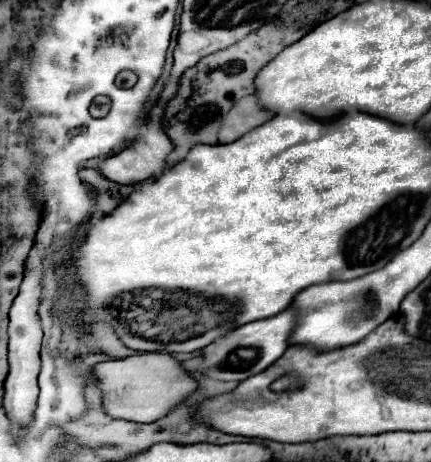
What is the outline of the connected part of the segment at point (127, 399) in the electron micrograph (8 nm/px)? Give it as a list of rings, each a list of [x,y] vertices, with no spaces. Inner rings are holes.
[[[163,352],[135,354],[119,360],[99,362],[91,368],[91,372],[101,390],[105,414],[129,422],[155,422],[197,388],[197,382],[187,376],[179,362]]]

